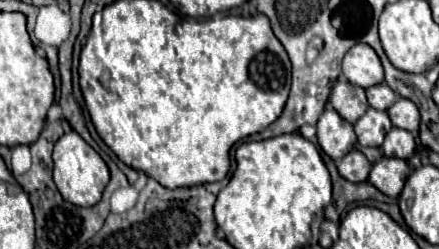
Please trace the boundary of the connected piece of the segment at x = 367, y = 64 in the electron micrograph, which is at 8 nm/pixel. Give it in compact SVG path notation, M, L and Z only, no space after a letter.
M359 43L353 45L343 59L343 75L359 87L373 87L383 81L383 65L373 47Z

